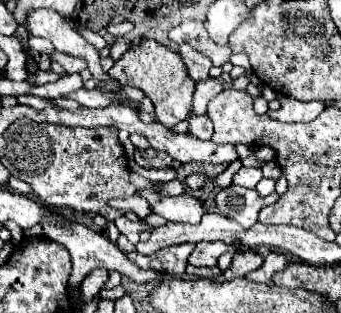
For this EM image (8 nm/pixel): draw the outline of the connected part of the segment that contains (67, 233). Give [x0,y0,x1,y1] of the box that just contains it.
[41,221,163,293]

